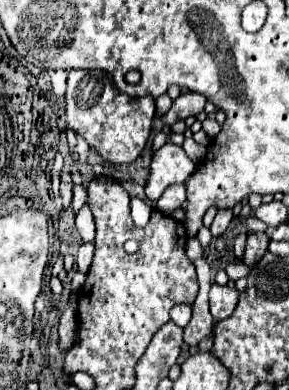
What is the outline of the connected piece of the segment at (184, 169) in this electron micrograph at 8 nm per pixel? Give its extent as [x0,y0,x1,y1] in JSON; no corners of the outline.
[146,142,194,202]

